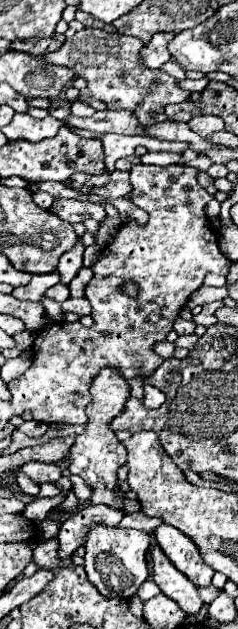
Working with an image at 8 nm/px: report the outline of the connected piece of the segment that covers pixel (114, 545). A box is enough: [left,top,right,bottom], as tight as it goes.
[85,525,153,599]

